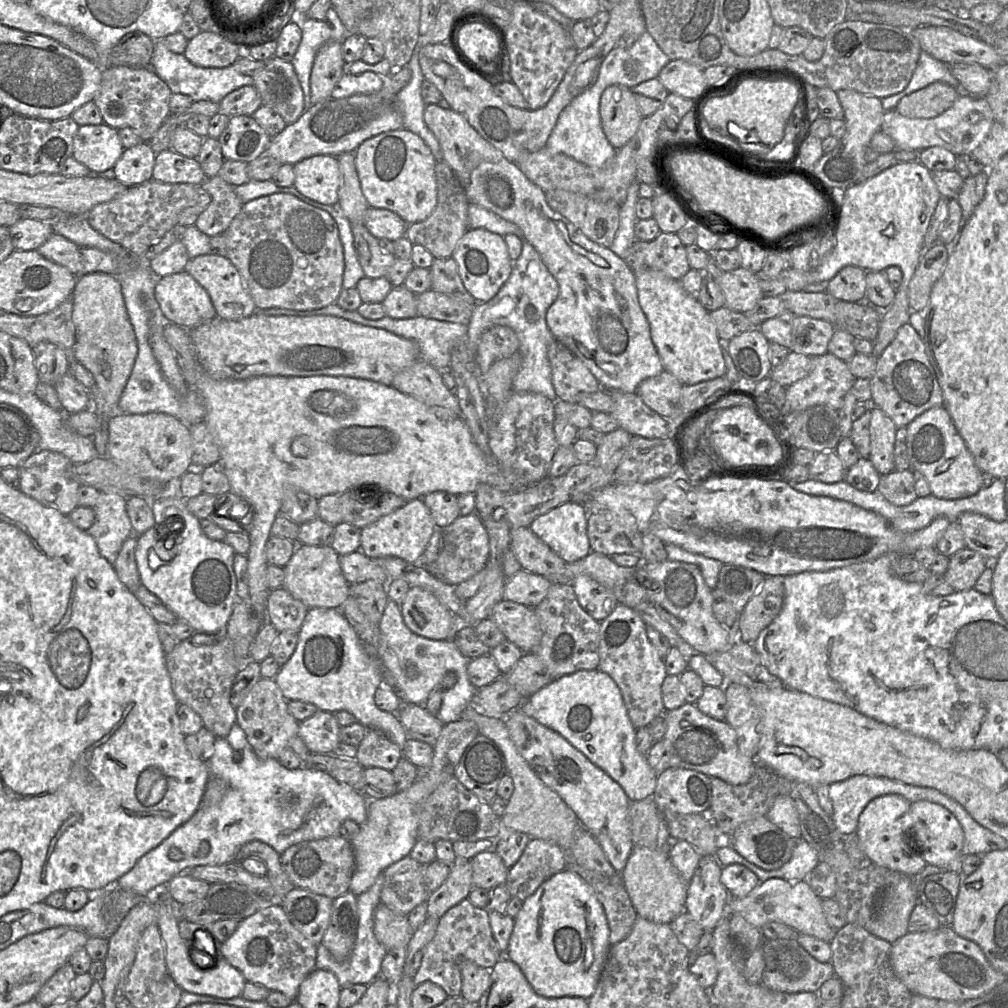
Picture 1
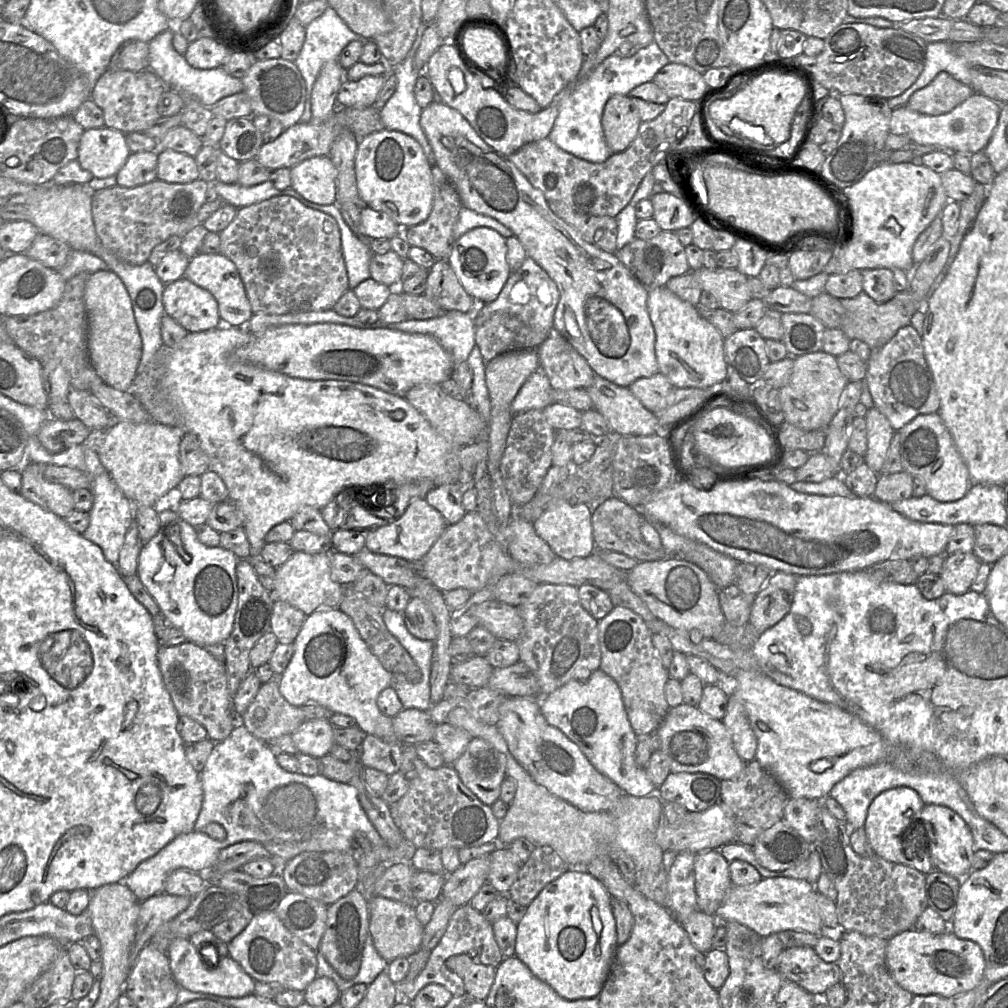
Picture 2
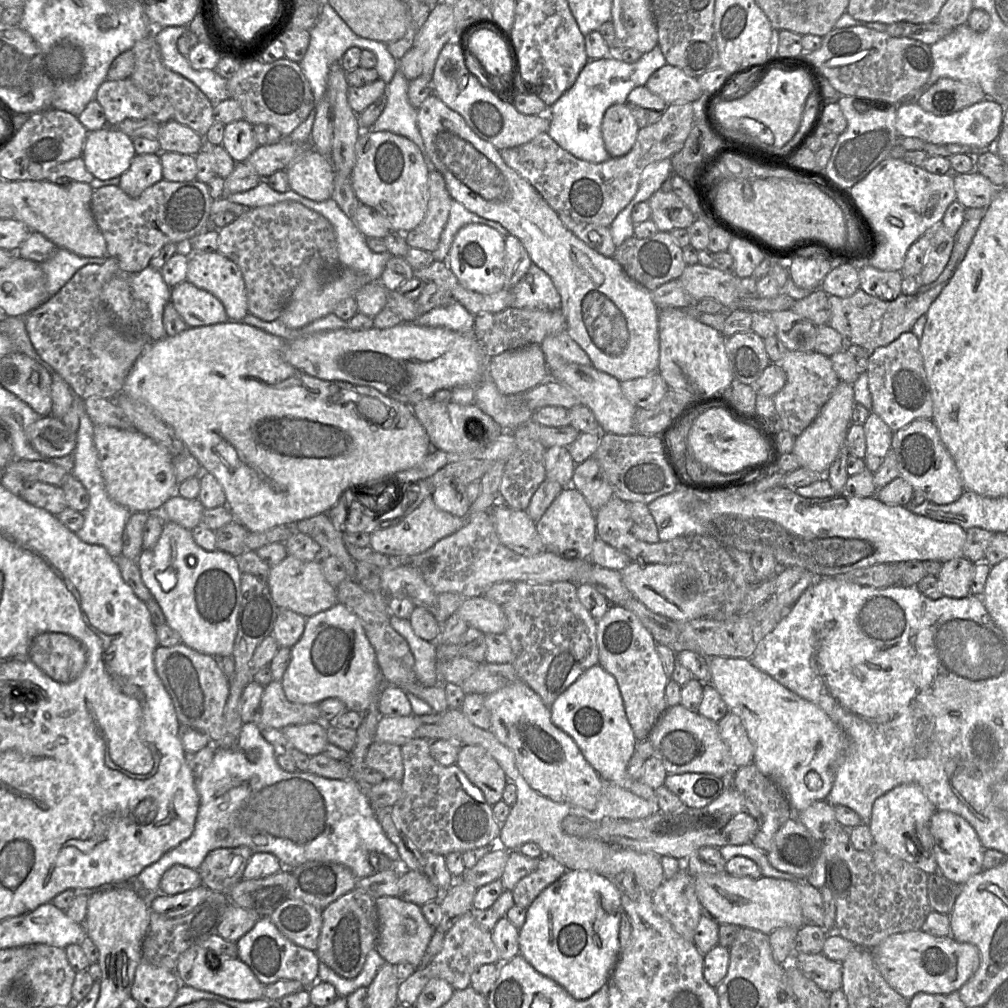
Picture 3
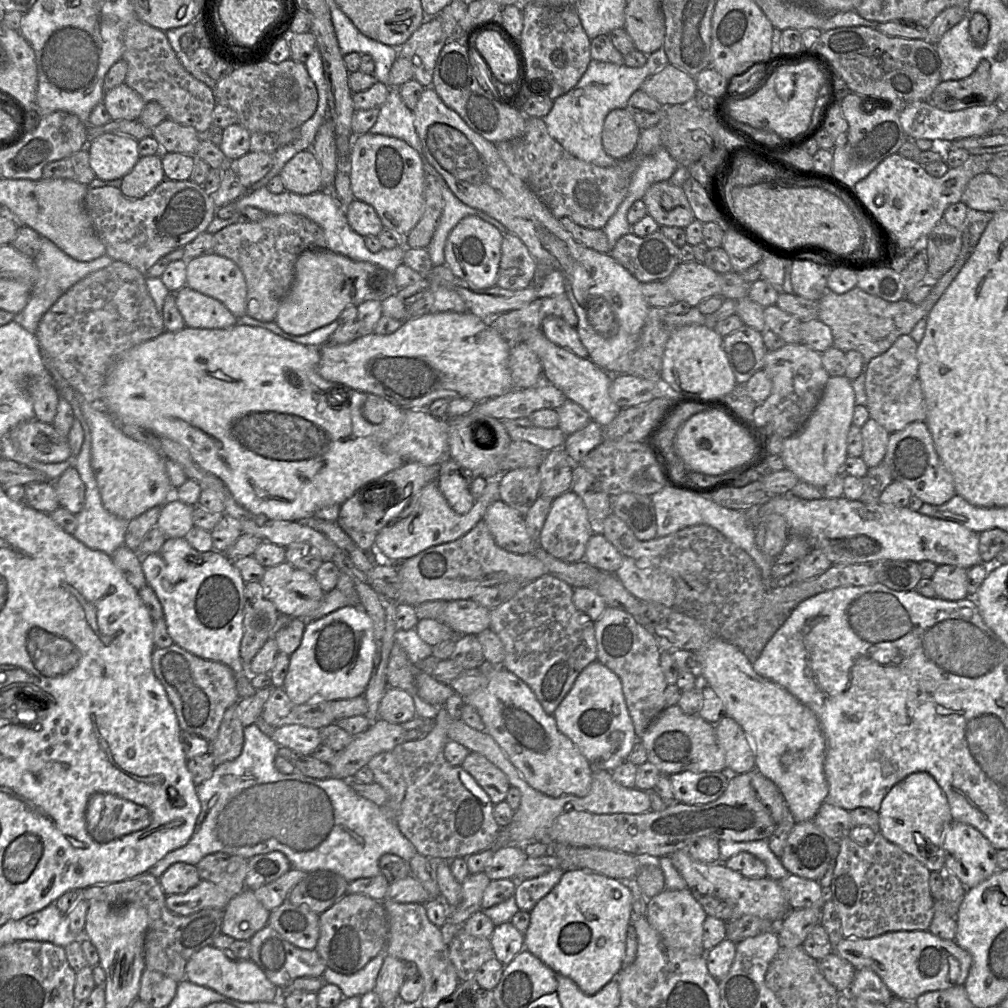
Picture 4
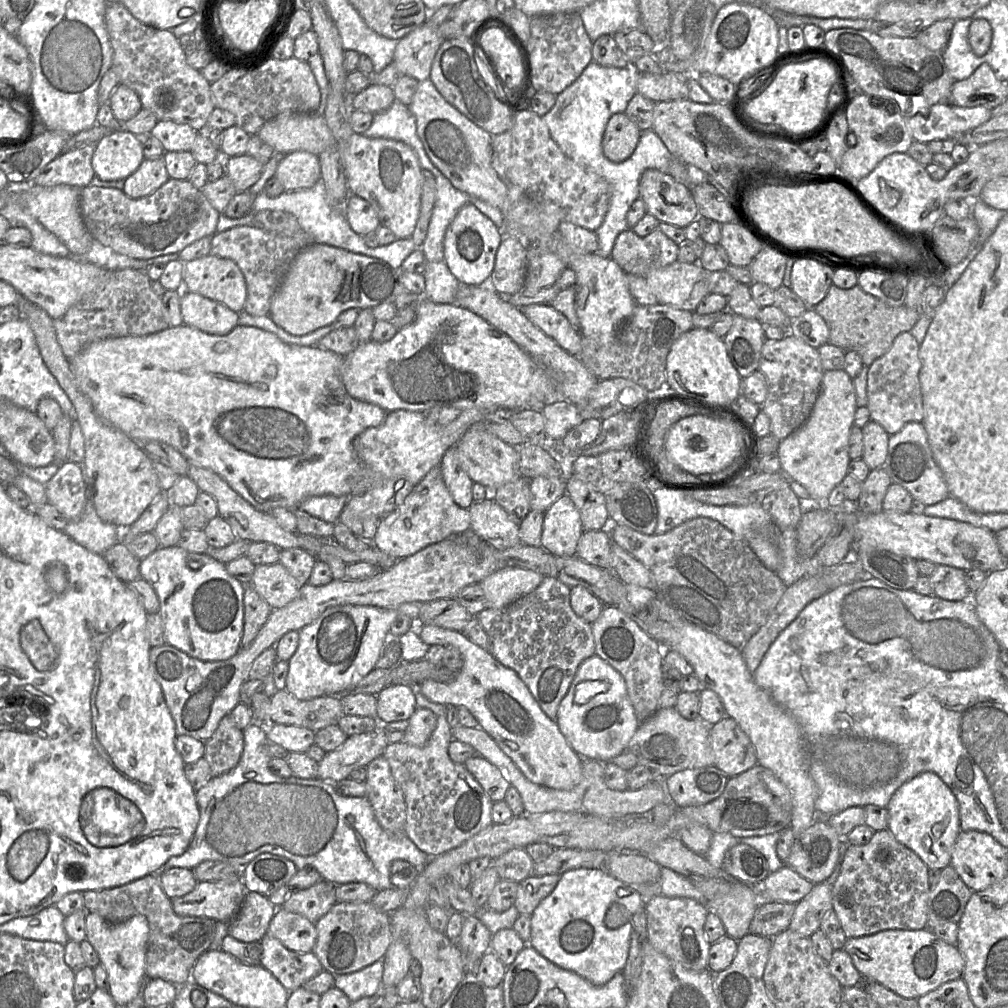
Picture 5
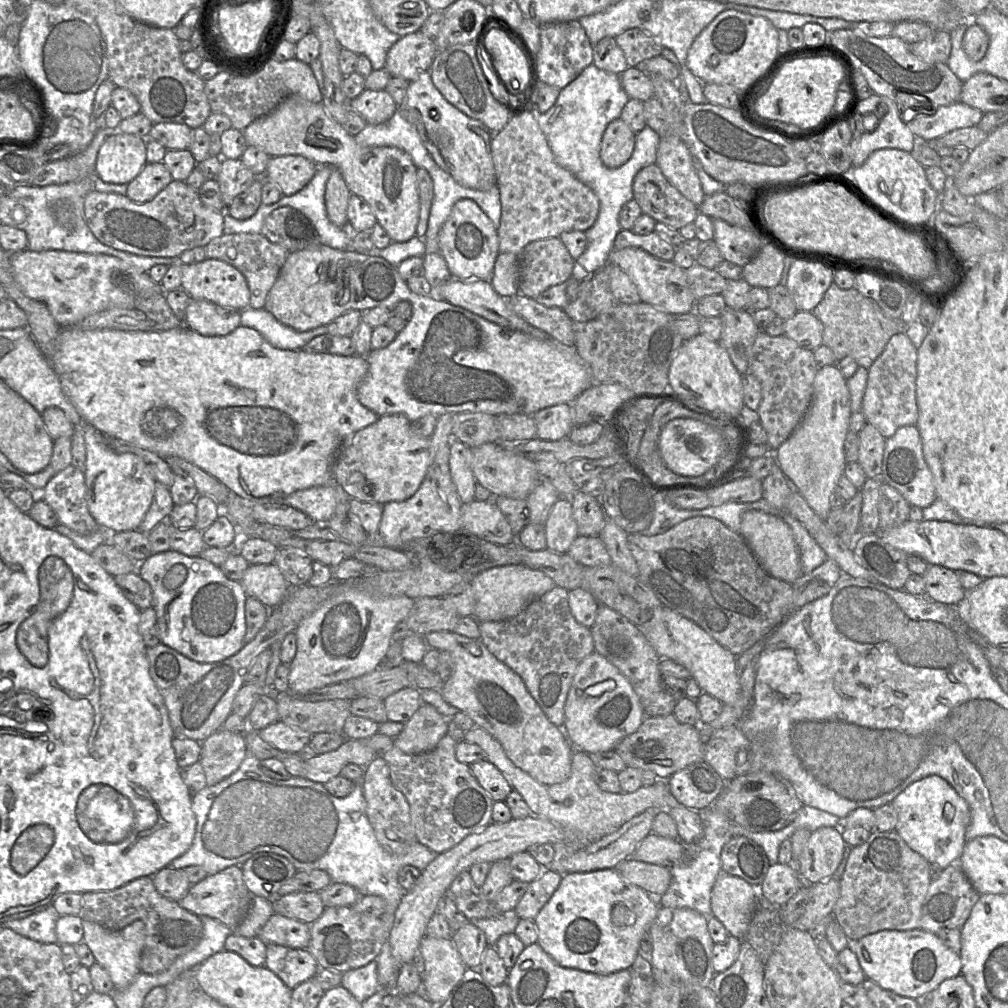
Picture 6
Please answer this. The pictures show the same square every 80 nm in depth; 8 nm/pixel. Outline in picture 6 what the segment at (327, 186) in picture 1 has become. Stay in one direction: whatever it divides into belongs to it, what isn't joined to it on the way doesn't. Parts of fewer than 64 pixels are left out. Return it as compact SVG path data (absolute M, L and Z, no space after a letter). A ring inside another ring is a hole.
M297 155L271 157L265 171L268 181L274 182L284 196L302 190L314 177L318 165Z

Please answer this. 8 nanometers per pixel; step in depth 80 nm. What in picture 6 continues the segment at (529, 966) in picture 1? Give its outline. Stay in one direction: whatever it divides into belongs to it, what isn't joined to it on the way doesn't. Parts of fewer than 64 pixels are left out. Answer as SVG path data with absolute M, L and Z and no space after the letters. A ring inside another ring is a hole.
M616 868L564 874L558 888L534 919L537 943L563 967L603 975L629 969L639 953L642 937L649 932L657 916L661 896L627 882Z

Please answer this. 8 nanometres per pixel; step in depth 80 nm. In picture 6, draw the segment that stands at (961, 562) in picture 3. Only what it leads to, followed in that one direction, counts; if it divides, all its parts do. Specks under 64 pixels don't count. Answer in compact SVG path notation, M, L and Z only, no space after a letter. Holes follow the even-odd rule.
M929 565L922 577L926 597L933 601L956 606L966 599L967 591L962 587L955 571L939 565Z

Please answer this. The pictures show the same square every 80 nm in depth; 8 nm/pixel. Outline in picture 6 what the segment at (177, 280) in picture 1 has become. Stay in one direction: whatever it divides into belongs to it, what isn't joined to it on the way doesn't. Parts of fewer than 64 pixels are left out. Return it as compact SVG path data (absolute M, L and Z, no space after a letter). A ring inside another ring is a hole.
M191 299L183 323L204 336L224 336L240 326L240 313L206 300Z

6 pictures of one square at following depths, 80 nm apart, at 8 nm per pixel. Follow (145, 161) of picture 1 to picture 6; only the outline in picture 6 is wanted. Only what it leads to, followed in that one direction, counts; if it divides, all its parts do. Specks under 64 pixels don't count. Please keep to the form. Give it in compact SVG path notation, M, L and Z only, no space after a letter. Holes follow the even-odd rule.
M162 161L146 163L140 173L127 184L126 196L137 203L150 201L172 180Z

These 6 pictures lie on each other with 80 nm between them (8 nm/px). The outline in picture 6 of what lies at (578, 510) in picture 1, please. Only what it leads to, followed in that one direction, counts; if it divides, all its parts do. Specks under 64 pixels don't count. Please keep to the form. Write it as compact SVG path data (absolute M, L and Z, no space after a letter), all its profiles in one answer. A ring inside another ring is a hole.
M561 497L556 501L544 526L546 549L561 554L567 553L574 540L579 536L571 500Z

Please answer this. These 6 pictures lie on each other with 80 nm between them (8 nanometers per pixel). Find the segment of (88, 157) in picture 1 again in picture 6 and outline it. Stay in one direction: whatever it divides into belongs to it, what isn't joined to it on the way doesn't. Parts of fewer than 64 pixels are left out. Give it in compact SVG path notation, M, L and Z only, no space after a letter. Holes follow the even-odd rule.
M116 130L101 145L95 173L107 183L128 184L142 170L146 161L147 139Z

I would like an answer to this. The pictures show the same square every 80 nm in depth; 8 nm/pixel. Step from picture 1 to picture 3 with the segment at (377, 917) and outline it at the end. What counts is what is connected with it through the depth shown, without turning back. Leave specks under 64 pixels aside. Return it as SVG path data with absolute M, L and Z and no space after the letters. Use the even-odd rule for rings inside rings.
M382 896L375 899L379 918L378 937L375 949L389 964L409 962L418 968L435 932L426 921L421 906L407 902L398 896Z

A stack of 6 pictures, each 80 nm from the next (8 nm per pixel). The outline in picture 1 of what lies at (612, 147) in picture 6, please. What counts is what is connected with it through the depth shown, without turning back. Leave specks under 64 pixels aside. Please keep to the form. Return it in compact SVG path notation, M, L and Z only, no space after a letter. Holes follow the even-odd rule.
M621 84L603 91L599 113L603 132L616 150L636 134L643 118L631 88Z

